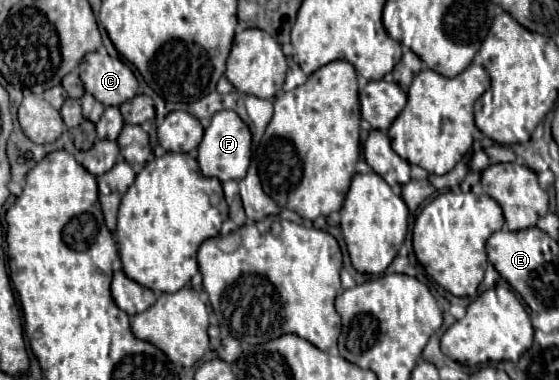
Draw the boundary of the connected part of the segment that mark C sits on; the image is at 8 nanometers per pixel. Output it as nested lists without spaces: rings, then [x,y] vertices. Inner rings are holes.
[[[94,51],[84,57],[78,67],[80,79],[90,95],[106,107],[120,107],[138,91],[138,81],[130,67],[106,51]]]

